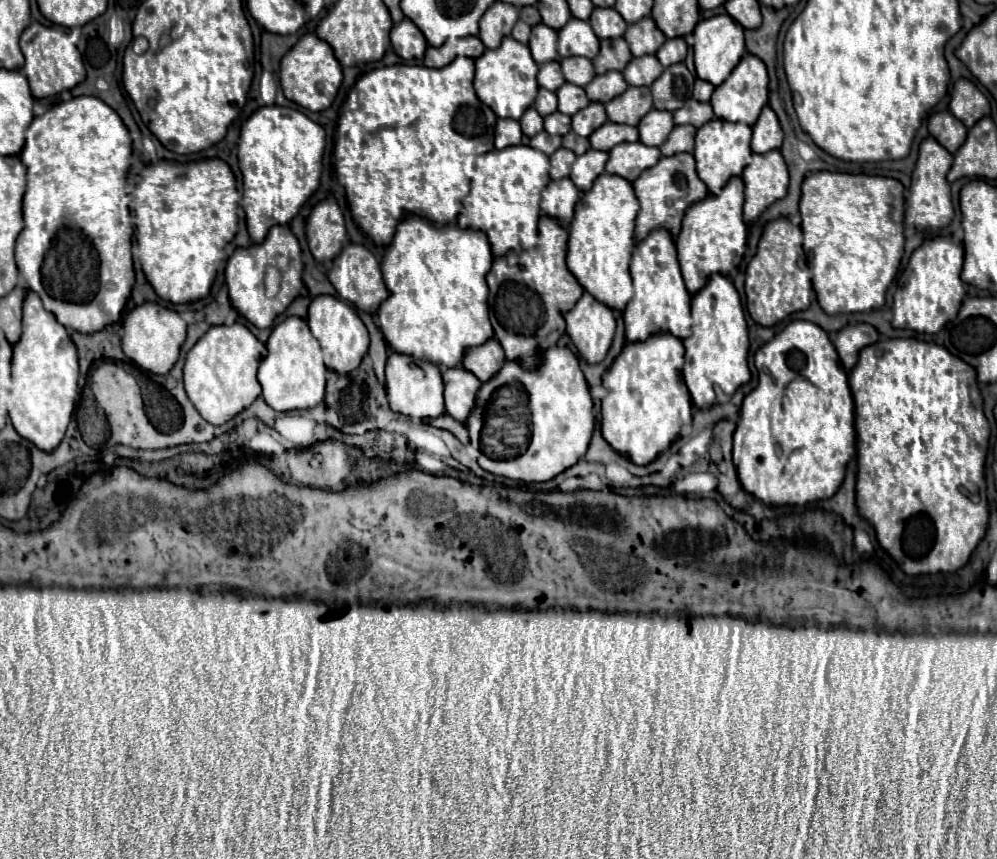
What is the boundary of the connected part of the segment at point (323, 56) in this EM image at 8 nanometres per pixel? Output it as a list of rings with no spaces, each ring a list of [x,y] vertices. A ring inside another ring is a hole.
[[[307,33],[281,59],[279,79],[281,79],[281,87],[283,87],[283,93],[287,99],[295,101],[297,105],[301,105],[309,111],[323,111],[333,103],[337,89],[343,81],[343,73],[341,73],[341,65],[335,59],[329,43],[319,39],[317,35]]]

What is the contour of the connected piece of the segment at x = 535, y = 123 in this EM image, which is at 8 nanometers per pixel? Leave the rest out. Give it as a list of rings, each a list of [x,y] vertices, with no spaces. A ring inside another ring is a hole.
[[[529,107],[525,113],[523,113],[523,117],[519,119],[519,123],[521,123],[521,129],[523,129],[523,133],[525,135],[537,135],[539,131],[543,131],[543,117],[537,113],[537,109],[535,107]]]

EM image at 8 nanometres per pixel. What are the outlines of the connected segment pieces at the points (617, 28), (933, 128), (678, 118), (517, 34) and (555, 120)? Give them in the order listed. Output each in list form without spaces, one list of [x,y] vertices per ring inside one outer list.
[[[595,7],[589,23],[591,23],[595,35],[599,35],[599,39],[621,37],[623,31],[627,29],[625,19],[613,7]]]
[[[939,111],[929,117],[929,133],[947,147],[947,151],[955,153],[967,137],[967,127],[963,127],[963,123],[959,123],[949,111]]]
[[[687,99],[687,103],[673,113],[673,119],[675,123],[691,123],[695,127],[701,127],[703,123],[711,121],[715,117],[715,113],[711,111],[711,105],[709,103],[701,103],[697,99]]]
[[[517,21],[515,27],[513,27],[511,37],[515,37],[517,41],[521,41],[521,43],[527,45],[527,41],[529,41],[529,33],[531,33],[531,27],[529,27],[525,21]]]
[[[559,111],[545,117],[545,131],[551,135],[565,135],[571,131],[571,117]]]

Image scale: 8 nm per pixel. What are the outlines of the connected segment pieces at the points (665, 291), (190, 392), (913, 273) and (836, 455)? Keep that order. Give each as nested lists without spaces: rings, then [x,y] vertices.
[[[655,229],[642,241],[635,241],[631,251],[631,285],[633,297],[627,307],[614,309],[623,313],[627,341],[647,339],[651,331],[669,331],[679,339],[691,335],[691,295],[683,283],[675,243],[667,229]]]
[[[241,323],[213,325],[187,353],[183,367],[185,391],[195,409],[213,425],[223,425],[241,409],[249,407],[259,395],[259,361],[267,355],[265,345]]]
[[[943,235],[923,241],[921,247],[915,249],[909,259],[901,291],[895,291],[893,295],[891,325],[897,329],[913,329],[919,333],[937,333],[947,321],[955,319],[959,303],[965,297],[961,267],[963,267],[963,245]]]
[[[791,321],[755,353],[755,367],[759,383],[743,399],[733,443],[733,463],[743,489],[767,505],[803,505],[817,499],[829,499],[839,489],[847,461],[855,453],[851,389],[829,335],[811,321]]]

